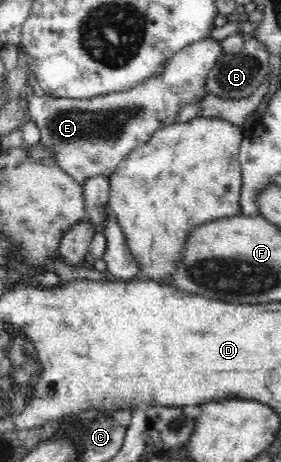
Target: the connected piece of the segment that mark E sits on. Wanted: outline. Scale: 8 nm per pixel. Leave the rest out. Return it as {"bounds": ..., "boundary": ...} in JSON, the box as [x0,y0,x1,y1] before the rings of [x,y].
{"bounds":[26,36,224,184],"boundary":[[[210,36],[198,42],[193,42],[170,57],[166,68],[161,73],[150,75],[146,80],[136,83],[125,91],[113,92],[92,98],[56,98],[52,95],[26,96],[28,102],[28,120],[36,123],[41,132],[41,143],[45,144],[51,152],[57,165],[74,178],[78,184],[84,184],[92,176],[110,177],[118,168],[118,164],[138,146],[148,142],[156,130],[172,126],[178,120],[180,108],[188,104],[196,104],[204,100],[207,94],[207,78],[212,68],[219,62],[224,54],[220,40]]]}

